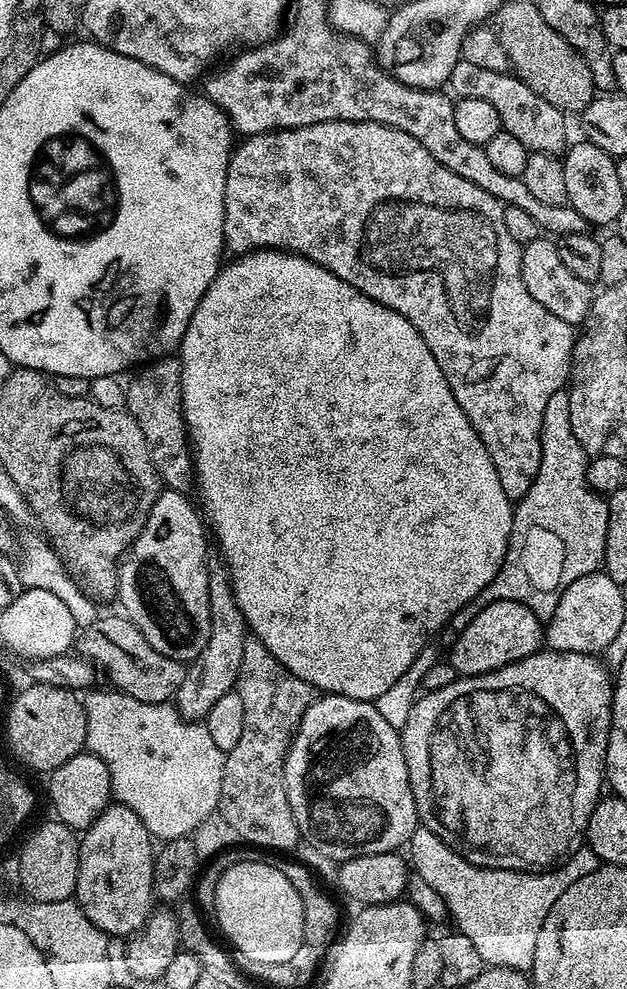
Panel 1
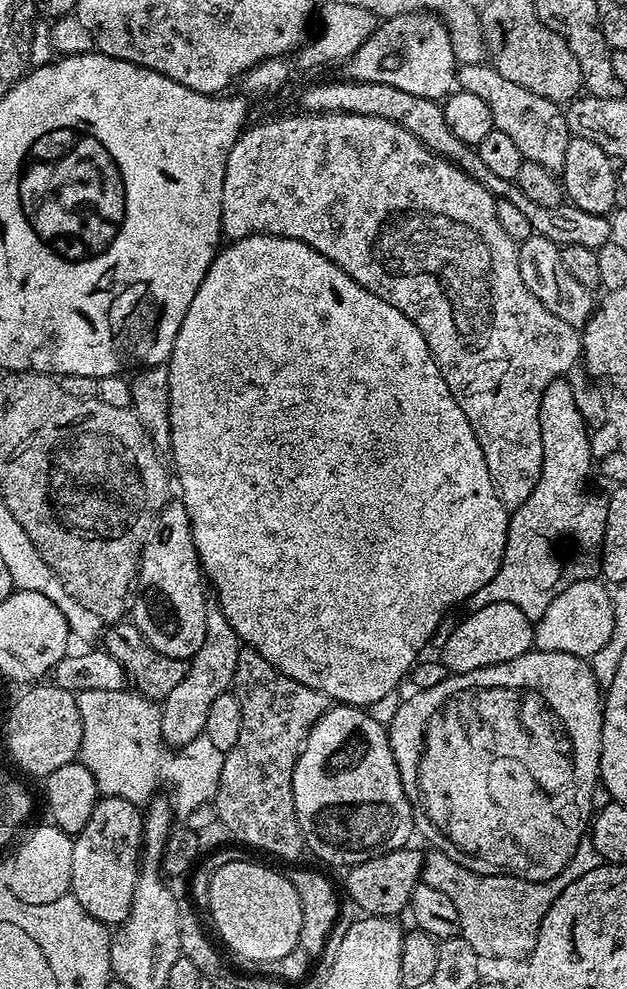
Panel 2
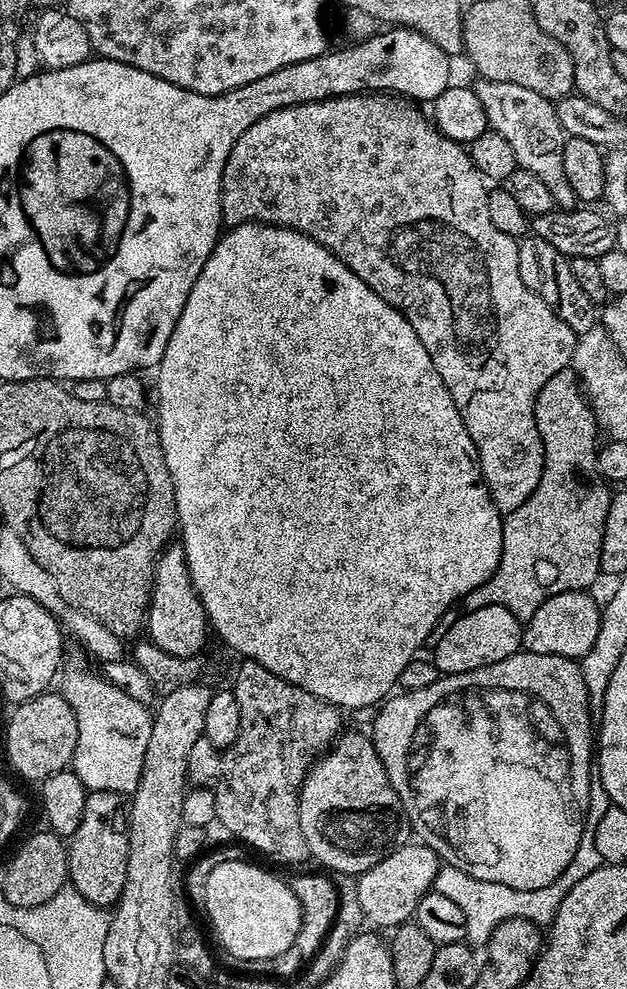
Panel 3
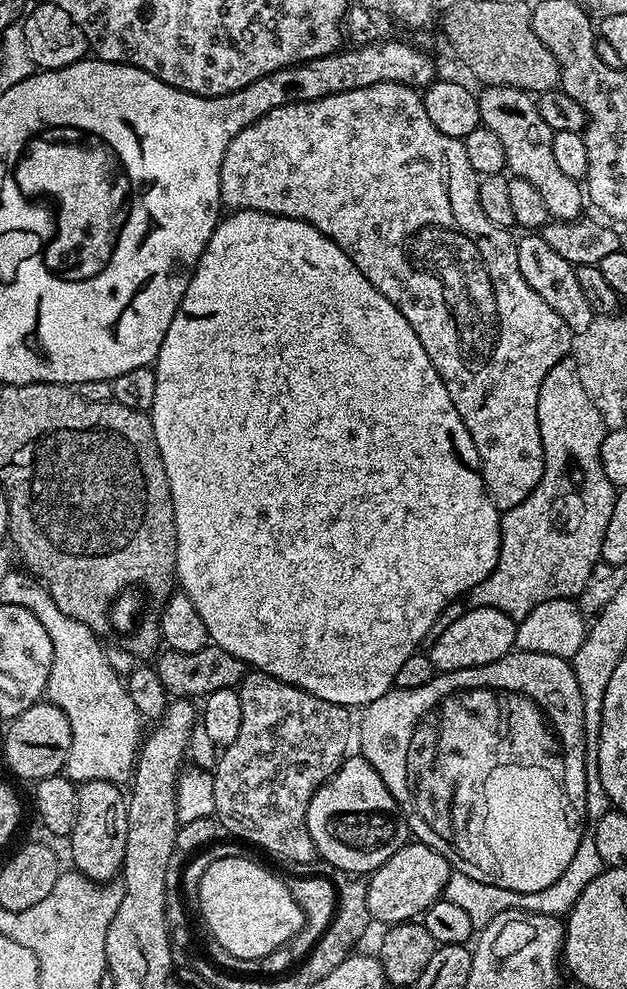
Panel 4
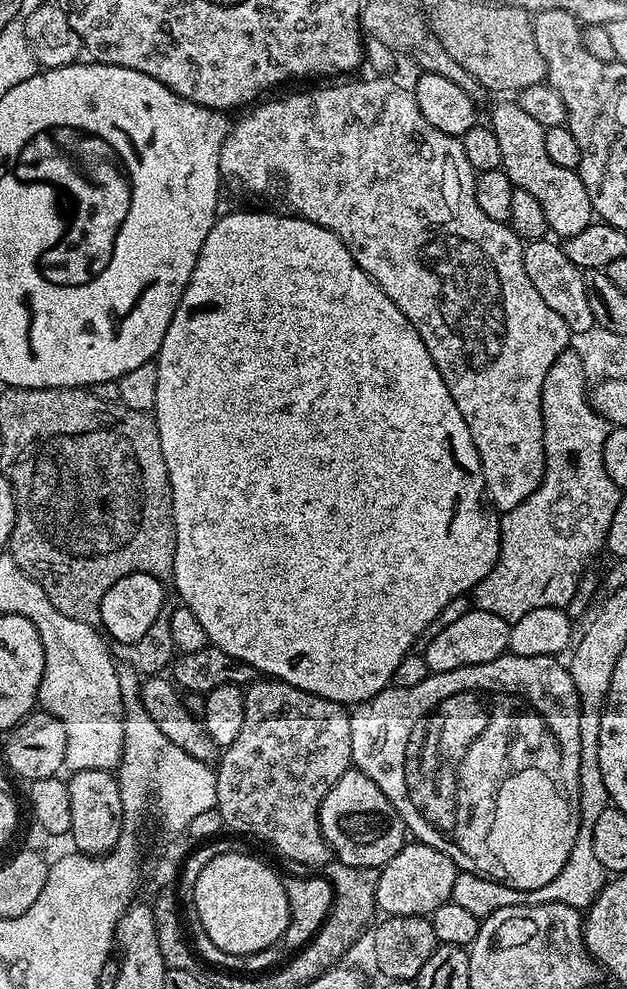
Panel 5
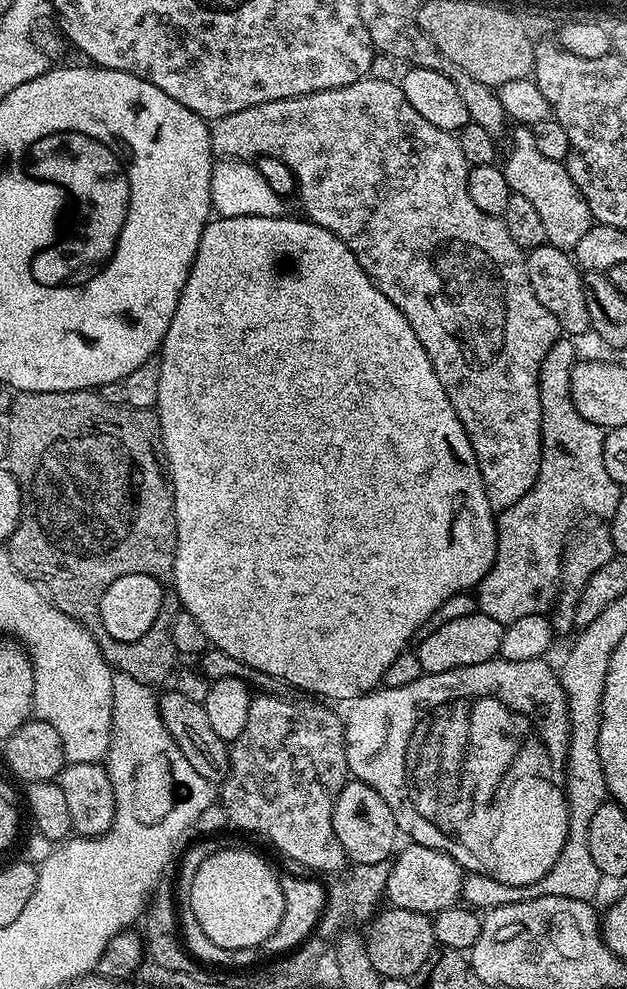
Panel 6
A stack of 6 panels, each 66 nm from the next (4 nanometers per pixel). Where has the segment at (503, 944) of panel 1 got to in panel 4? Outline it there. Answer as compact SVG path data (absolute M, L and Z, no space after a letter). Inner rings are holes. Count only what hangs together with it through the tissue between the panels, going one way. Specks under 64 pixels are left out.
M586 834L582 838L577 852L574 853L574 858L570 858L570 866L566 866L562 878L558 878L558 882L554 882L554 886L546 886L546 890L511 892L502 890L502 886L490 886L486 882L478 882L466 874L453 871L452 877L448 879L444 887L443 899L454 902L454 906L462 906L462 910L466 910L466 914L470 914L470 922L474 926L489 924L498 914L511 908L563 917L574 906L574 902L578 902L582 890L586 890L586 886L590 886L590 882L594 882L594 878L598 878L598 874L604 871L605 867L602 857L598 855L598 846L594 846L594 838L591 834Z

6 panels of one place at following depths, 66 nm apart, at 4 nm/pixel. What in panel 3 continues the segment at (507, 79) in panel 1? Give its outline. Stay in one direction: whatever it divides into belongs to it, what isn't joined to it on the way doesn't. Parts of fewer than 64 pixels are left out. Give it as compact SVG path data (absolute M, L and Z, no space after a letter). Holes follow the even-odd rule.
M480 78L471 87L474 94L478 94L478 102L482 102L482 110L486 110L489 129L502 134L502 138L510 142L517 165L530 170L530 174L537 175L545 183L550 194L554 194L557 209L577 207L576 195L574 190L570 190L570 182L566 182L566 169L562 167L562 150L566 137L558 122L553 101L514 82L494 82Z

